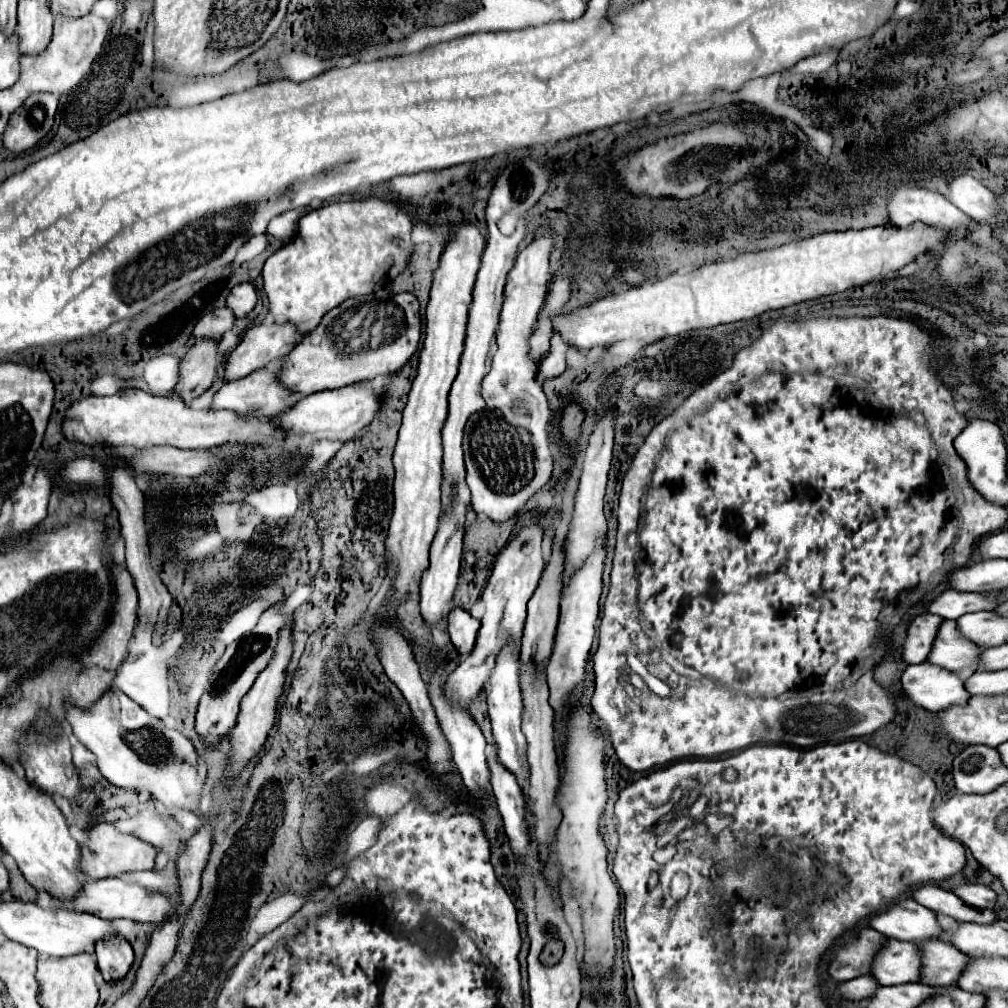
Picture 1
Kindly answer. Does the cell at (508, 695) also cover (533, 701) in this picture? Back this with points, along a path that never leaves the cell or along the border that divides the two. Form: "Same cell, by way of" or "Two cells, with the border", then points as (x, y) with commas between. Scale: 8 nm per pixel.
Two cells, with the border (521, 670), (520, 686), (524, 705), (521, 729), (527, 740), (529, 781)

